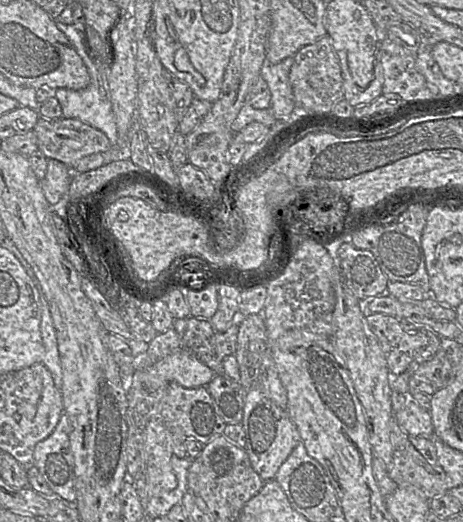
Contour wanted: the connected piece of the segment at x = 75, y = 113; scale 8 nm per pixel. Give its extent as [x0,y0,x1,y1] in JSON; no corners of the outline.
[55,21,118,145]

